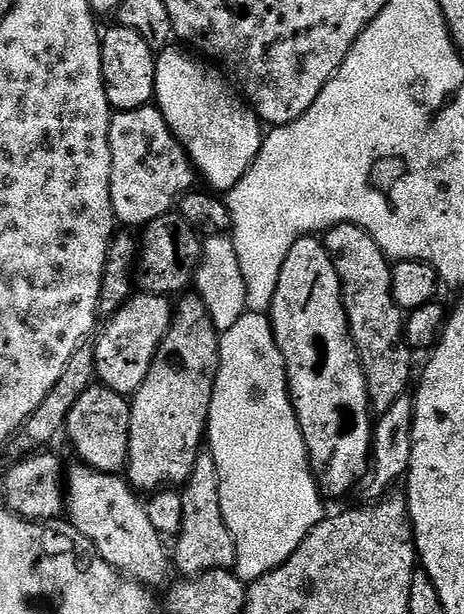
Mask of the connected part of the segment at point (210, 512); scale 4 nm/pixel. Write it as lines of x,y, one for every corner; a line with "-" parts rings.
208,452
198,455
191,476
181,487
184,504
182,531
176,536
178,542
172,546
172,562
177,573
193,576
213,570
233,570
236,560
236,544
228,524
224,524
224,512
220,512
220,476
216,472
216,460

